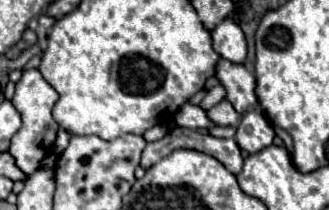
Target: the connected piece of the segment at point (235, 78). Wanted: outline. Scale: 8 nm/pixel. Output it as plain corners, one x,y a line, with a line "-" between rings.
221,58
215,76
227,88
227,100
233,104
233,108
239,114
245,114
249,108
259,106
257,92
255,92
257,80
243,64
235,64

